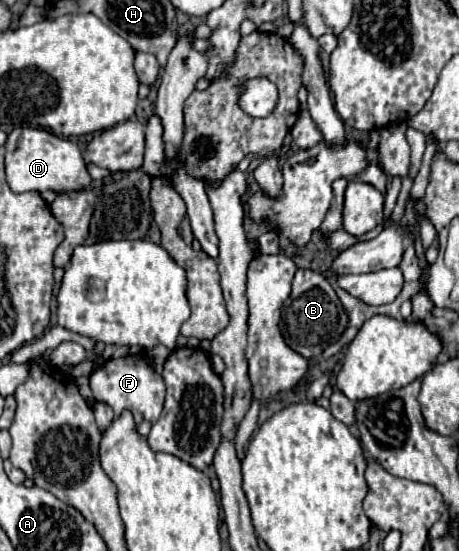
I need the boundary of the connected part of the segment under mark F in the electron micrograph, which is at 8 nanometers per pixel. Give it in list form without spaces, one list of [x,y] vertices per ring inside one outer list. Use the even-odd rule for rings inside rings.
[[[129,354],[125,358],[105,360],[91,374],[89,380],[91,380],[93,398],[107,402],[115,410],[115,416],[119,416],[125,408],[129,408],[133,412],[137,424],[145,418],[151,422],[157,422],[157,418],[163,410],[163,402],[165,402],[165,384],[163,384],[163,378],[149,366],[149,362],[143,354]]]

